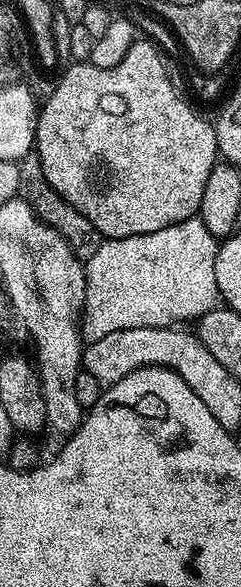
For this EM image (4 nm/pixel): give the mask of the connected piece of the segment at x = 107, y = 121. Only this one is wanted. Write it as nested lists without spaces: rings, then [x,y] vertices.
[[[142,37],[135,38],[132,49],[128,49],[128,54],[120,65],[112,65],[112,69],[100,69],[96,65],[88,63],[71,62],[62,71],[58,84],[54,87],[54,92],[46,99],[46,104],[41,104],[38,113],[38,128],[34,134],[36,144],[36,154],[40,157],[40,163],[44,165],[44,175],[48,177],[48,183],[64,197],[106,239],[130,238],[133,235],[154,233],[156,230],[165,229],[170,225],[176,225],[186,218],[198,215],[198,206],[204,197],[204,185],[208,185],[208,177],[212,173],[214,164],[219,162],[218,153],[218,132],[212,123],[206,119],[205,114],[193,111],[188,104],[182,100],[180,92],[174,88],[174,83],[170,80],[170,75],[166,72],[166,63],[162,60],[162,55],[158,52],[158,47],[154,43]]]

